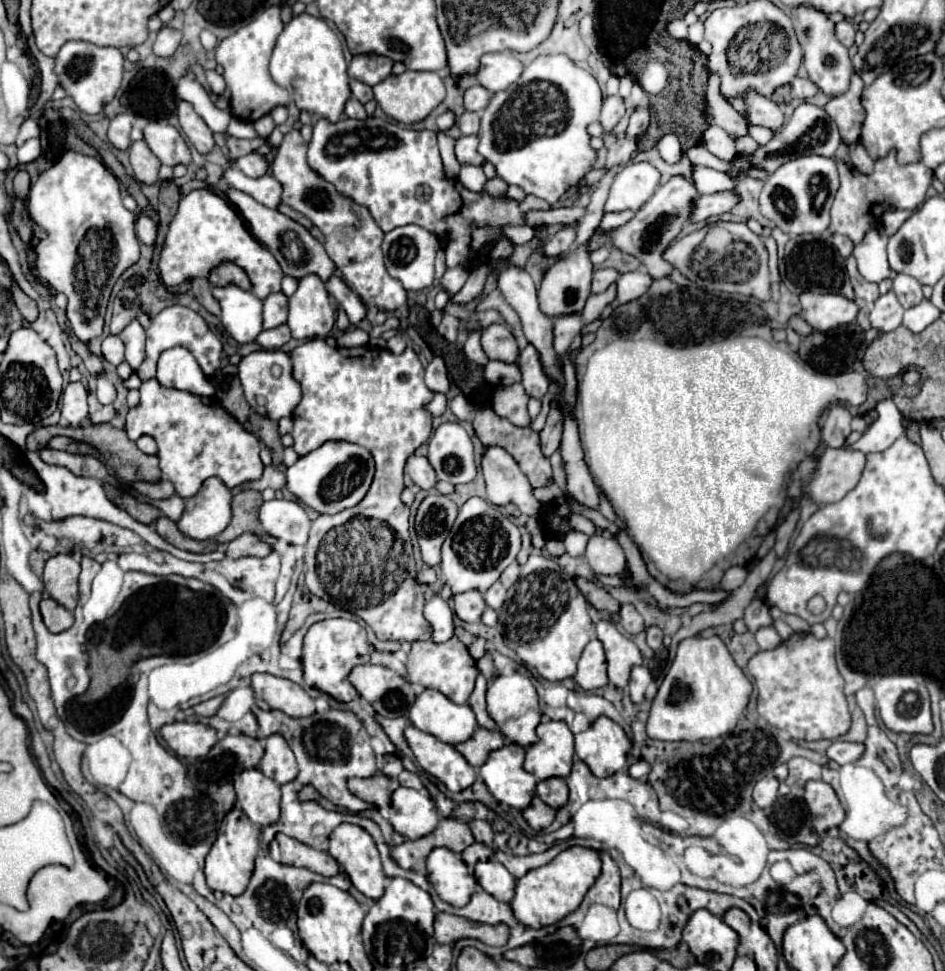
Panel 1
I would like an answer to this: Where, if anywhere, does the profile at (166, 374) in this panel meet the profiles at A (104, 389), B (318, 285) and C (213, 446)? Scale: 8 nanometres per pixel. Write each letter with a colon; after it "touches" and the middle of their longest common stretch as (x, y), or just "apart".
A: apart
B: apart
C: touches (182, 390)

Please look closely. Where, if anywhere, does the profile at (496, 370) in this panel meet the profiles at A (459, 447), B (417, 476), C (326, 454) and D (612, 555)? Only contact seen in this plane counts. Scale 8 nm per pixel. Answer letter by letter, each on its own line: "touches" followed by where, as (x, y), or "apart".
A: apart
B: apart
C: apart
D: apart

